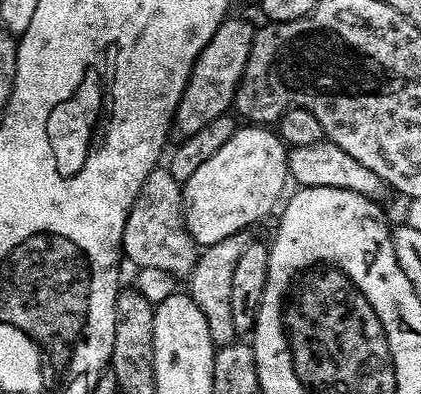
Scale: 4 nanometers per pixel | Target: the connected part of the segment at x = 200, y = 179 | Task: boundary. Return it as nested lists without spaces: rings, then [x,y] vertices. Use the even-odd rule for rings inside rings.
[[[239,125],[233,136],[210,159],[204,160],[182,186],[182,221],[187,234],[202,248],[241,235],[245,226],[260,221],[274,205],[279,205],[286,182],[286,143],[265,125]]]

